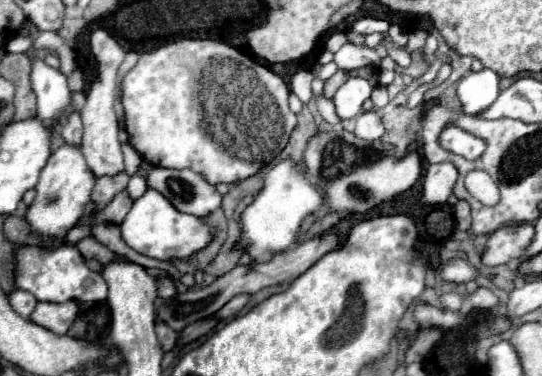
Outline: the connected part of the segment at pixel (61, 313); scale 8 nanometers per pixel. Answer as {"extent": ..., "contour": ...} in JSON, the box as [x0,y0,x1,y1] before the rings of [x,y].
{"extent":[30,300,78,334],"contour":[[[68,300],[62,304],[38,302],[30,320],[54,334],[66,334],[76,318],[76,312],[78,312],[78,304],[74,300]]]}

